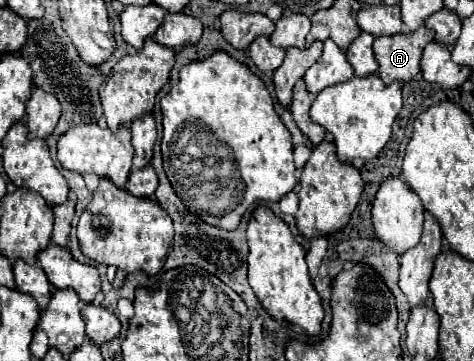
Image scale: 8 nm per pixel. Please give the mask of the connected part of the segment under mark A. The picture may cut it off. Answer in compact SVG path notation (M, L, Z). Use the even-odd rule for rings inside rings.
M420 27L418 31L406 35L392 35L374 39L374 55L378 61L378 75L384 85L394 81L408 83L420 73L420 57L424 47L432 41L432 31Z

